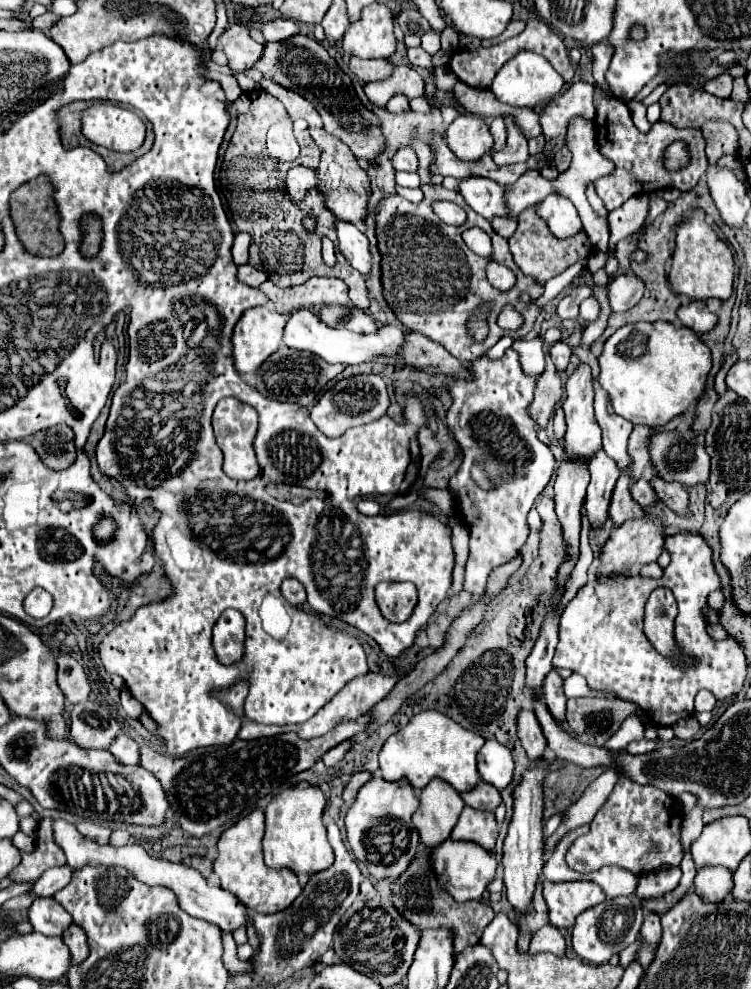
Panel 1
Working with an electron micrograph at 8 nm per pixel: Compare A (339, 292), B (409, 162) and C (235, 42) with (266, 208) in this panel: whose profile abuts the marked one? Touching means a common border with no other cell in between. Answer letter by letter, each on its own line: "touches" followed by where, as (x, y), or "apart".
A: touches (310, 278)
B: apart
C: touches (251, 89)

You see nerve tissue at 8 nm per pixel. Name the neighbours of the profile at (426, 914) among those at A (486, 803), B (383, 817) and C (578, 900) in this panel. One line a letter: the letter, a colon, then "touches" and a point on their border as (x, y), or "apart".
A: apart
B: touches (408, 864)
C: apart

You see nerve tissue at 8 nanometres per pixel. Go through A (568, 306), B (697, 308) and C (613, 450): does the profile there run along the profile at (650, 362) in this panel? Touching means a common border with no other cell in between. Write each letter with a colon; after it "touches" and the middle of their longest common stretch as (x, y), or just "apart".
A: apart
B: touches (689, 328)
C: touches (611, 405)

